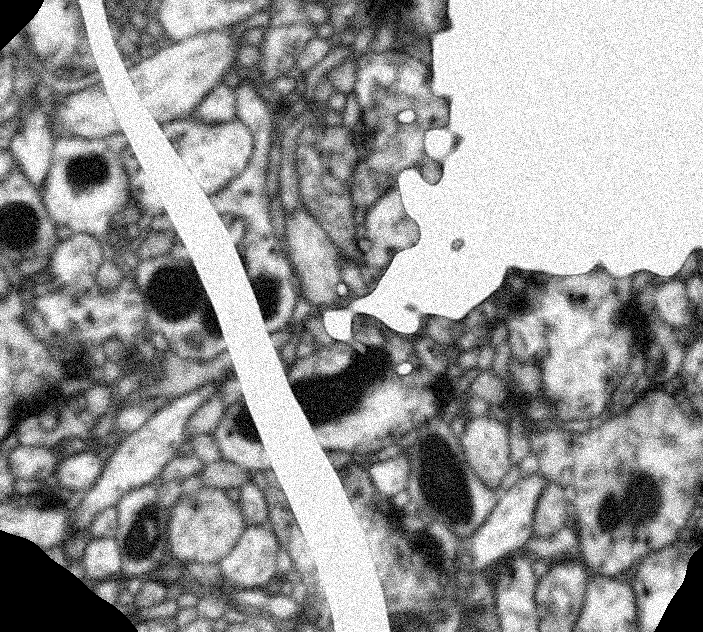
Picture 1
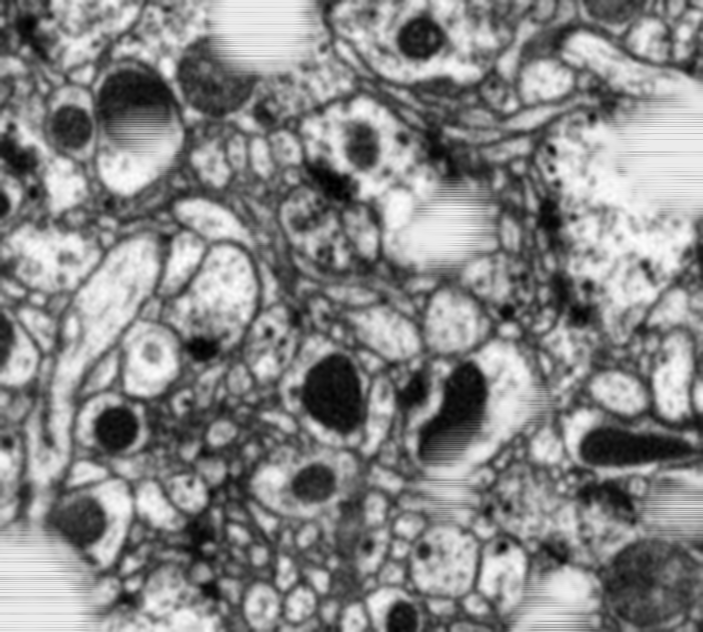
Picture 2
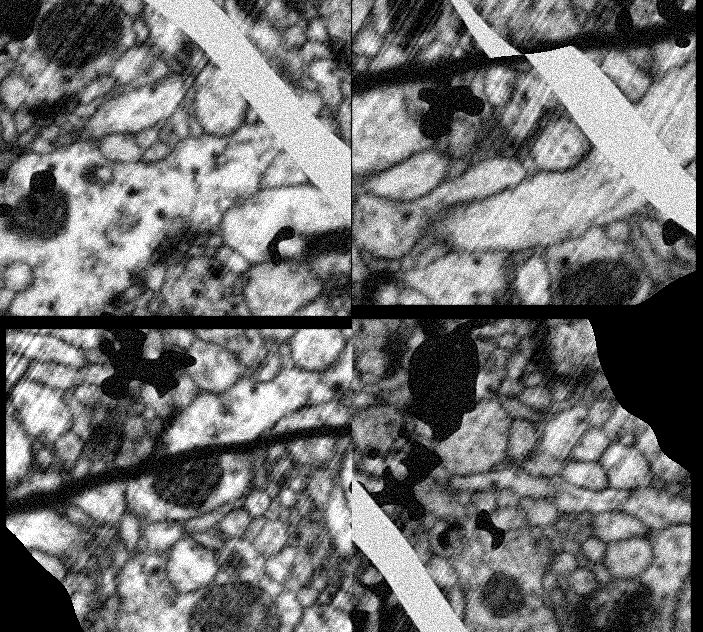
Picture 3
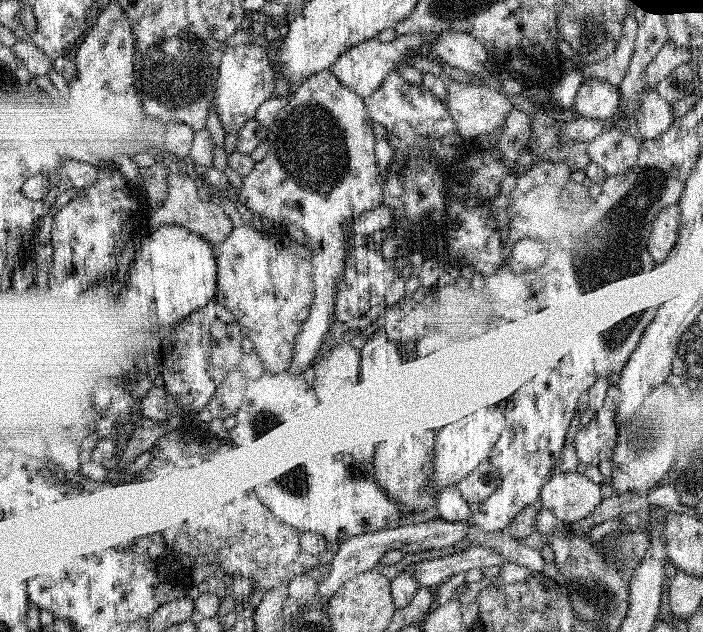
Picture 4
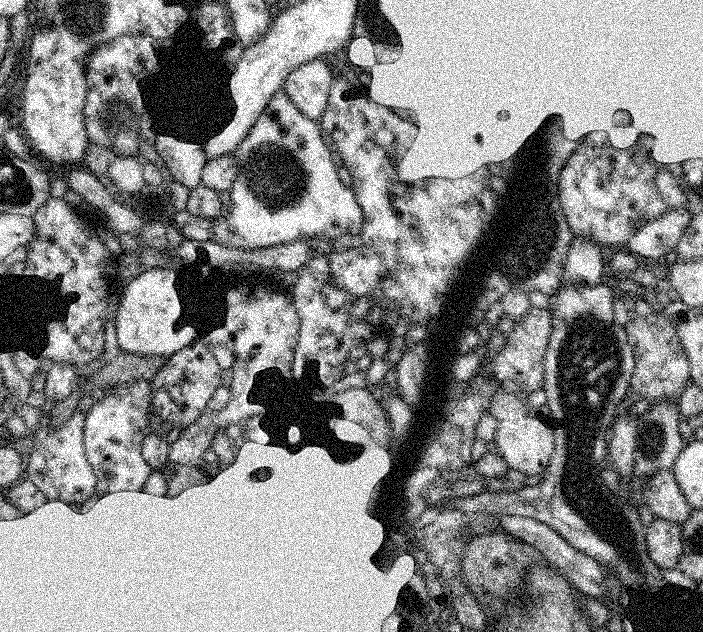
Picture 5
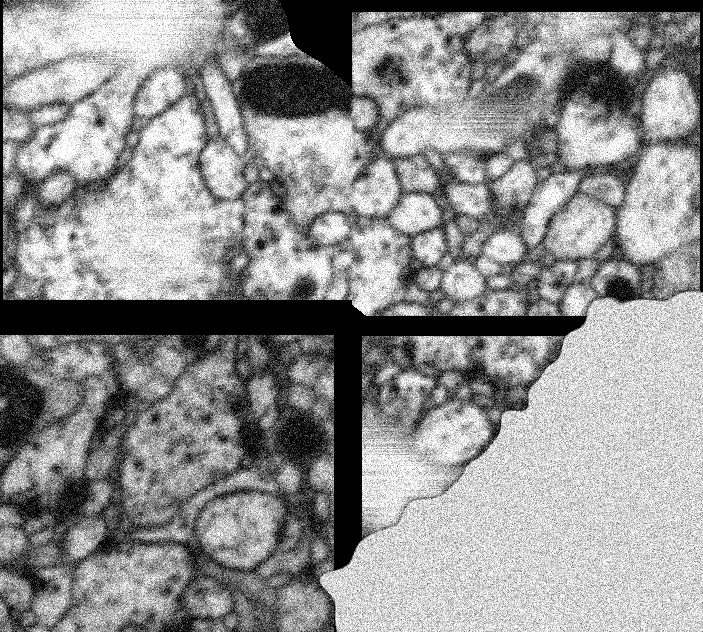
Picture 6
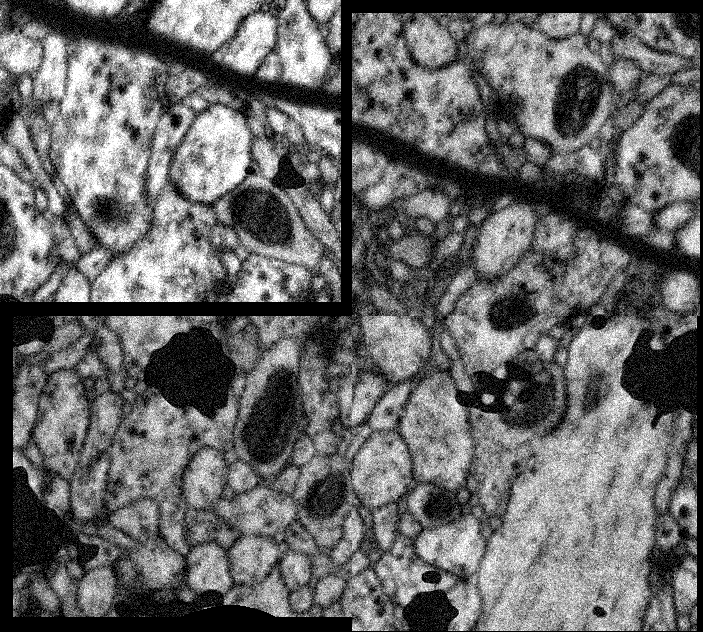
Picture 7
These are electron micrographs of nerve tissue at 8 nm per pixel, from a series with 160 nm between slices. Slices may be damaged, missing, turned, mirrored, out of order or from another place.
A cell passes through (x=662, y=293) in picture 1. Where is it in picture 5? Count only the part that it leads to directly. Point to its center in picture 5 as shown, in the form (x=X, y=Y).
(x=606, y=190)

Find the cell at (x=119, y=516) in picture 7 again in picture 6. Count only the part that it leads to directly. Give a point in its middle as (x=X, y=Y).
(x=361, y=114)

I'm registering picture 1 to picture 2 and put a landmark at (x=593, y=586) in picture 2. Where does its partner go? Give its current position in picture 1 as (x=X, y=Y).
(x=311, y=630)

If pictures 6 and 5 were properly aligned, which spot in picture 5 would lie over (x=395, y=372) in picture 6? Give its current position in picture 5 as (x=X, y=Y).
(x=393, y=361)

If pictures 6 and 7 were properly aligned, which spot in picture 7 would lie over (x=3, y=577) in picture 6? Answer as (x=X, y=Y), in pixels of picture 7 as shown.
(x=56, y=357)

